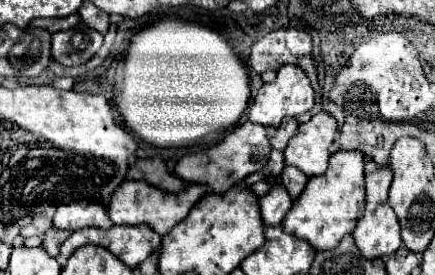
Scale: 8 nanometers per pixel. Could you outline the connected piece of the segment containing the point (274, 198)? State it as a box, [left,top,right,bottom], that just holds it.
[260,183,292,225]

